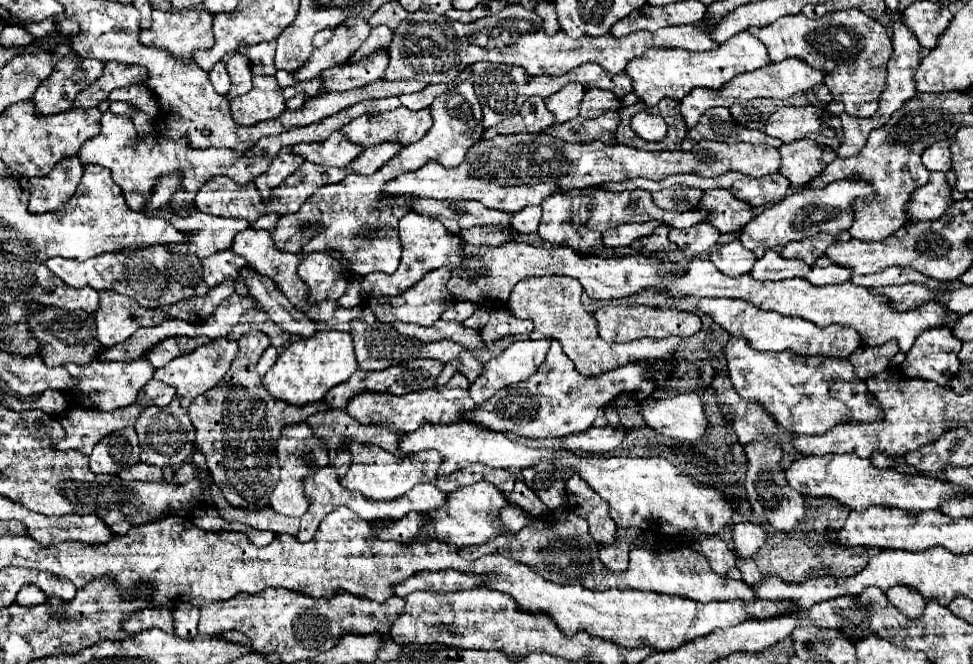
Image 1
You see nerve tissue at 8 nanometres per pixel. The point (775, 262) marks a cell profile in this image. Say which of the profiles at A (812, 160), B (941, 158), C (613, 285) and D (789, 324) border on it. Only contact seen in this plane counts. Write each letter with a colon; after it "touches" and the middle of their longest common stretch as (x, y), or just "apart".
A: apart
B: apart
C: touches (775, 280)
D: apart

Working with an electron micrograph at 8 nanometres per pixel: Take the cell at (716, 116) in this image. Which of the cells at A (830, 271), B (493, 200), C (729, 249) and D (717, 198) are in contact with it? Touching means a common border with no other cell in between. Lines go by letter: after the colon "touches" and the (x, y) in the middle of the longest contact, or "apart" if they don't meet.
A: apart
B: touches (730, 143)
C: apart
D: apart

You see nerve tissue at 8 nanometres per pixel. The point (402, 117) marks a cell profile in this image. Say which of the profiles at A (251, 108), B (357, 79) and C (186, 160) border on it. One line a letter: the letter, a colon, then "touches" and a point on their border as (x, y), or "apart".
A: apart
B: apart
C: touches (369, 113)

